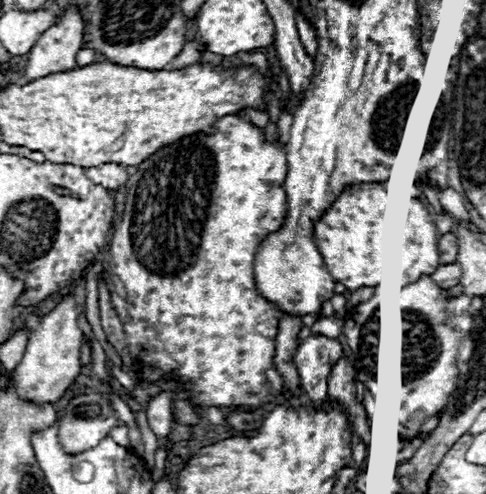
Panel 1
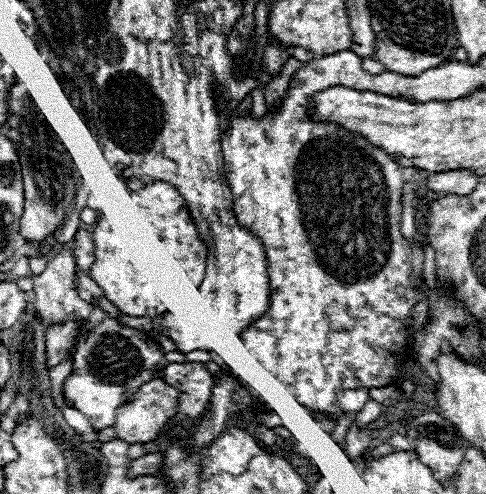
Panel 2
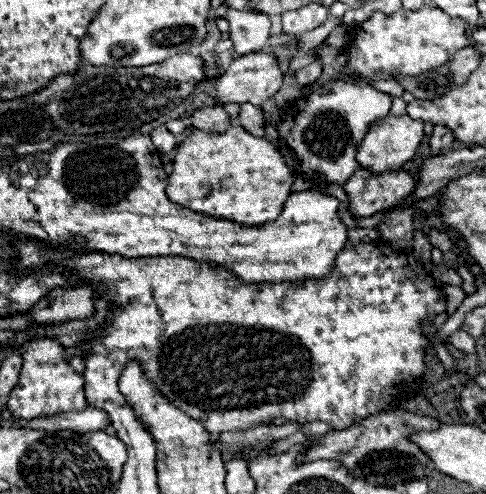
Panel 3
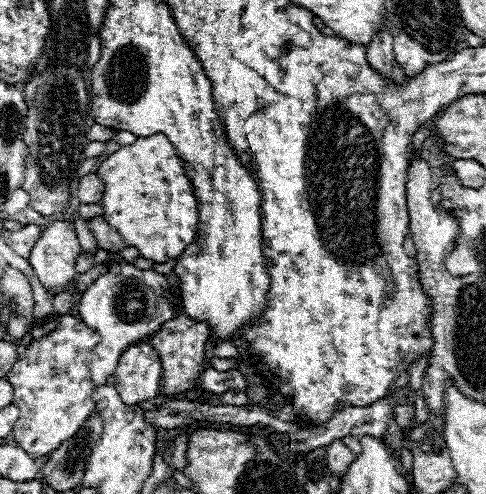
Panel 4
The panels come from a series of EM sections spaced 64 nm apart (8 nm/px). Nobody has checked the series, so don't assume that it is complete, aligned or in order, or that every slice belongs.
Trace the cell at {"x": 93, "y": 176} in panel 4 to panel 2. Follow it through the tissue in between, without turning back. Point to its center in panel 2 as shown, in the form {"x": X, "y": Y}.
{"x": 83, "y": 248}

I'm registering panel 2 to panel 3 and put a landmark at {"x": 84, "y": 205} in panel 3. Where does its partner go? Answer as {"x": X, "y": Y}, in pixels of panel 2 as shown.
{"x": 157, "y": 89}

